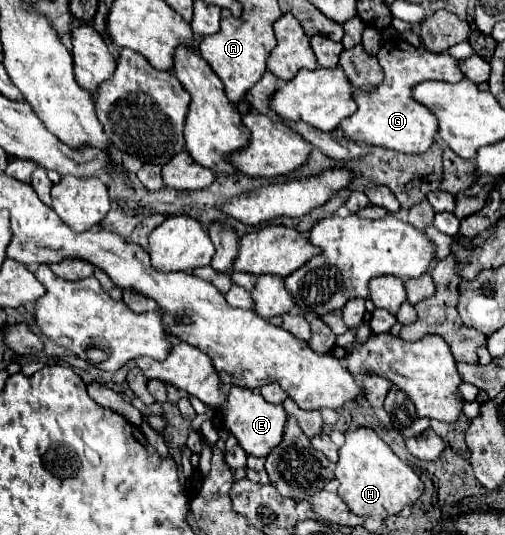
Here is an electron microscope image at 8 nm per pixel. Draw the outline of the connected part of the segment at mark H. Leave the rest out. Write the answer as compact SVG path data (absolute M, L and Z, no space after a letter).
M357 427L355 431L347 431L345 445L339 451L335 479L339 481L339 495L355 515L391 517L403 507L413 505L423 493L423 483L417 473L403 463L373 429Z

